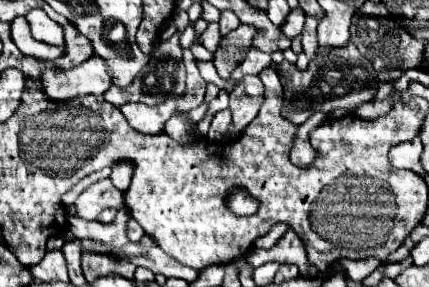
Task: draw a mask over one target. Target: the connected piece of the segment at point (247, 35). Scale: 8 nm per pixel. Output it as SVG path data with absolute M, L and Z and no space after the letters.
M242 24L220 40L218 50L214 52L214 66L222 80L230 80L232 70L238 66L238 62L242 62L256 34L258 34L256 26Z

